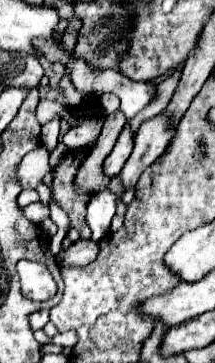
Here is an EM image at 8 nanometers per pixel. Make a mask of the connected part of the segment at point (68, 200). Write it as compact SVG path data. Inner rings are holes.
M91 142L85 148L77 148L77 150L69 150L65 154L65 158L61 158L57 172L55 172L55 200L57 204L67 210L69 214L69 228L77 228L77 230L87 230L87 222L85 222L85 210L89 204L89 194L79 194L75 190L75 174L77 168L83 164L83 160L87 158L89 150L95 146L95 142Z

